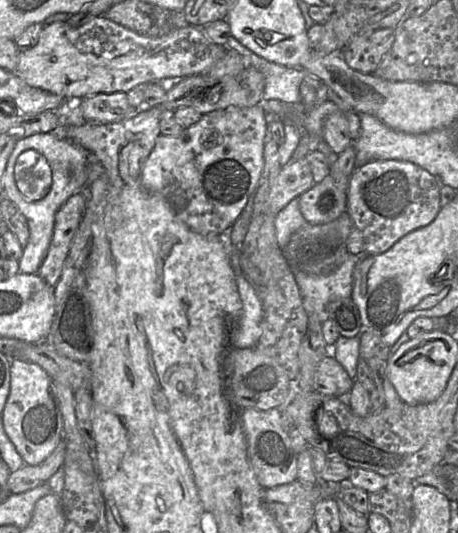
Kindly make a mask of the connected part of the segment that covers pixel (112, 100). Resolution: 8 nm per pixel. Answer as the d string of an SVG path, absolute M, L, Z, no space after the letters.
M126 92L98 93L76 100L86 123L112 123L133 117L140 109L129 104Z

